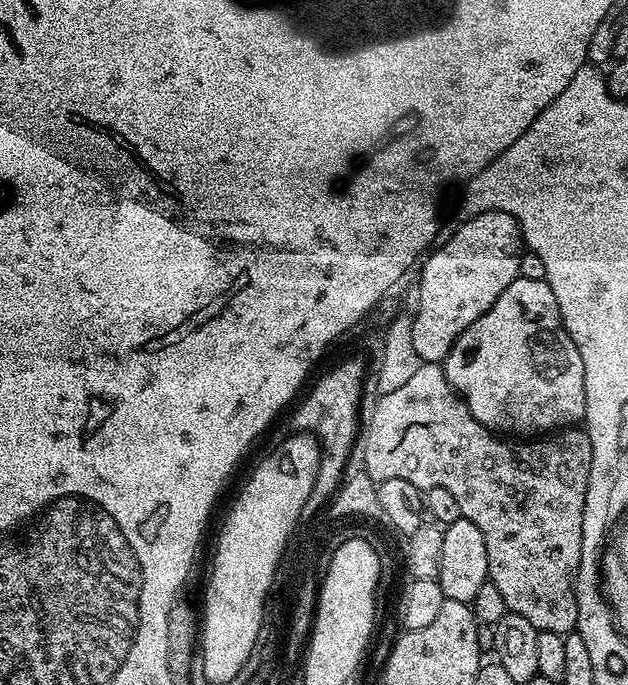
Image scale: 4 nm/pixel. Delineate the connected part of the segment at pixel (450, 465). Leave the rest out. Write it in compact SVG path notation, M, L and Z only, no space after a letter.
M421 363L414 375L408 379L398 390L390 390L390 394L380 397L374 406L374 412L366 417L366 423L362 428L362 448L364 444L363 471L368 472L375 482L389 480L390 478L406 478L414 487L421 490L442 486L458 502L458 510L463 519L474 522L478 530L482 530L482 538L486 542L486 558L488 559L488 578L491 584L498 586L502 598L506 598L506 606L509 612L522 614L530 626L534 626L537 632L558 632L567 634L576 626L578 608L576 606L576 575L578 574L578 562L582 558L582 514L586 506L586 490L588 479L593 472L592 443L587 431L580 426L569 426L547 438L532 438L529 444L507 444L507 439L501 438L497 433L482 426L470 414L464 399L450 386L450 382L444 377L444 370L440 364Z

